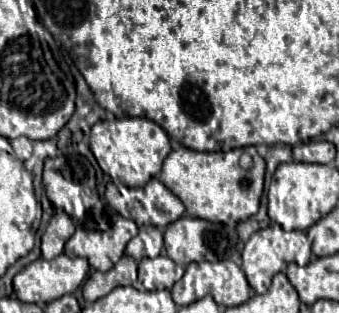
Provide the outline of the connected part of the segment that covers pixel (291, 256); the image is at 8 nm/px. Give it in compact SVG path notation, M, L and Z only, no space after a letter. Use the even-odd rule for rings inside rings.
M270 219L269 228L255 232L245 248L243 248L243 272L247 276L249 286L255 290L255 294L263 294L271 286L271 278L281 272L283 260L290 263L296 263L299 266L305 266L311 261L311 242L309 241L306 230L283 230L277 226L277 222ZM286 258L286 259L285 259Z

